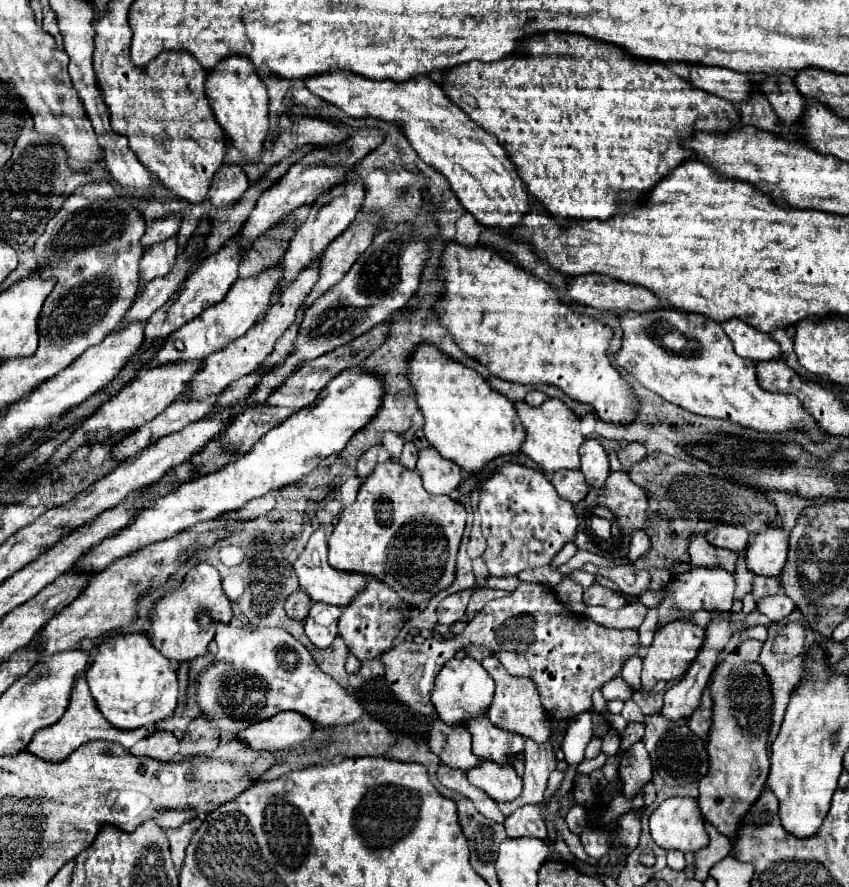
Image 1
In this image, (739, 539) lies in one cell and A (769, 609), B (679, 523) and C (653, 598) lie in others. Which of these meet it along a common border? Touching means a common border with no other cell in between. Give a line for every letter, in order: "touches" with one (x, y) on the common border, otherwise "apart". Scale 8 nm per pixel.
A: apart
B: touches (736, 524)
C: apart

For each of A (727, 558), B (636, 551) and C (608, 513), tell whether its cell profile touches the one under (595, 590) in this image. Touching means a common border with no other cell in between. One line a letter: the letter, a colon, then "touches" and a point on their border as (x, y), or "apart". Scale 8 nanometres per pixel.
A: apart
B: apart
C: apart

